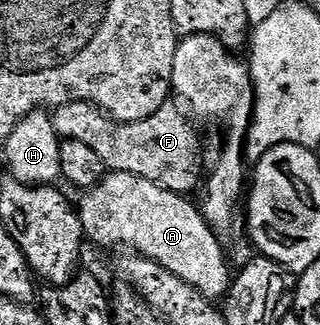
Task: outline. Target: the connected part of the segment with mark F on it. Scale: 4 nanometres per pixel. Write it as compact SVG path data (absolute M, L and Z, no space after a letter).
M68 102L56 107L51 117L58 138L87 144L87 148L91 148L91 152L95 152L95 156L99 156L99 160L110 171L134 174L159 184L165 190L184 195L188 195L189 190L196 186L198 189L202 181L203 174L197 171L197 134L193 131L194 123L176 105L161 106L159 112L147 116L147 120L115 122L88 102Z

